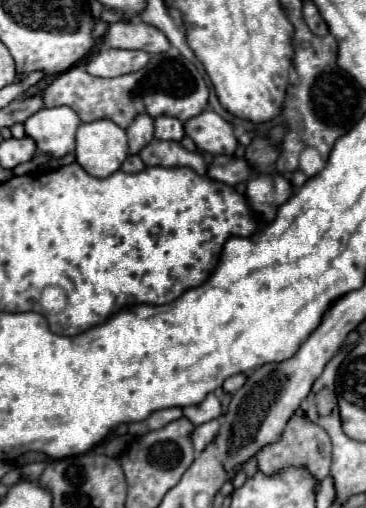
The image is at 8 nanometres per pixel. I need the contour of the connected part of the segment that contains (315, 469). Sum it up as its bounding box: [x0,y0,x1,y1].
[257,416,331,492]

